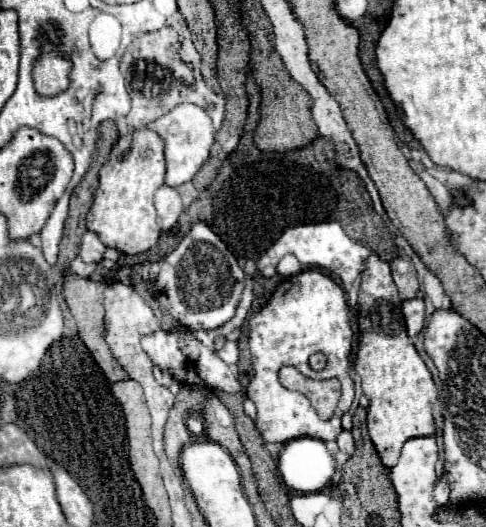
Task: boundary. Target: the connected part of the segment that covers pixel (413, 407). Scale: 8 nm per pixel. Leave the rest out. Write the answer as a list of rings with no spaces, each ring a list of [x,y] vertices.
[[[371,253],[365,261],[367,261],[367,267],[363,271],[361,289],[359,289],[359,329],[361,329],[361,337],[359,337],[357,357],[355,357],[355,371],[359,373],[363,393],[369,399],[367,407],[369,437],[373,439],[383,465],[393,467],[397,463],[401,447],[407,439],[419,437],[419,435],[435,435],[435,421],[433,421],[433,413],[431,413],[433,407],[431,405],[437,403],[437,387],[431,379],[429,369],[425,367],[423,359],[419,357],[415,345],[407,337],[405,321],[403,321],[403,313],[401,313],[401,299],[397,295],[397,287],[395,287],[393,277],[391,277],[389,263],[381,261],[375,253]]]

